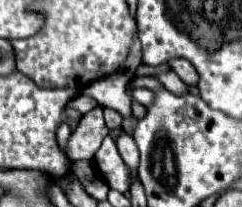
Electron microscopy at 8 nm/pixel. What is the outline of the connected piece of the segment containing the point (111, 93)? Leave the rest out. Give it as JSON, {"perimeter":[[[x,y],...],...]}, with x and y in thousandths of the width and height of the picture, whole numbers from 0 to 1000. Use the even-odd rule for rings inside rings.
{"perimeter":[[[558,184],[558,213],[550,213],[550,232],[541,232],[541,251],[533,251],[533,280],[525,280],[525,300],[517,300],[508,348],[376,396],[368,415],[351,415],[343,454],[368,454],[368,464],[393,473],[417,512],[475,522],[475,531],[492,531],[517,570],[550,580],[541,483],[533,483],[533,464],[517,454],[517,415],[525,415],[525,396],[550,377],[558,329],[566,329],[574,309],[583,309],[583,213],[574,213],[574,193]]]}

